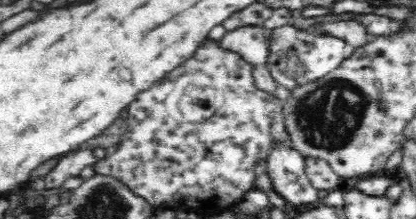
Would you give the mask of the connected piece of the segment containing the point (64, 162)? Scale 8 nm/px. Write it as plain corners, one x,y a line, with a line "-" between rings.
82,147
61,157
55,168
45,176
46,189
60,187
65,180
80,176
83,169
97,160
91,148

